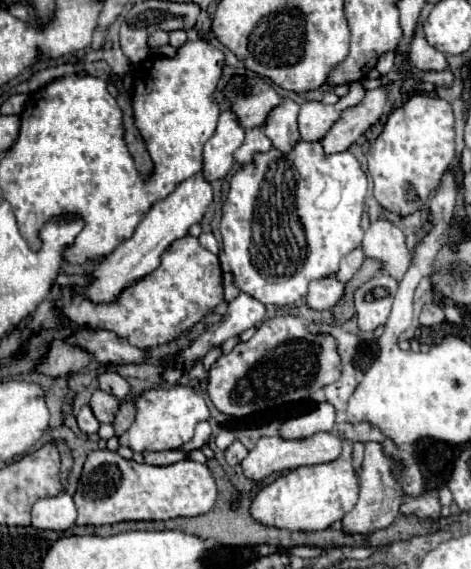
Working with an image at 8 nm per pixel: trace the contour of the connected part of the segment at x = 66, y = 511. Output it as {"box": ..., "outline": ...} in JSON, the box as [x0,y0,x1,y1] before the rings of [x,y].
{"box":[33,493,77,531],"outline":[[[61,493],[57,497],[39,499],[33,505],[33,527],[49,529],[49,531],[65,531],[75,525],[77,511],[73,497]]]}

